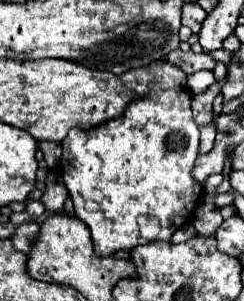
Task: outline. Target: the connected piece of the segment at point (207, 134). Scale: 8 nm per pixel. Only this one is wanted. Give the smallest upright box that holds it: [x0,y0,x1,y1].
[199,123,215,153]

